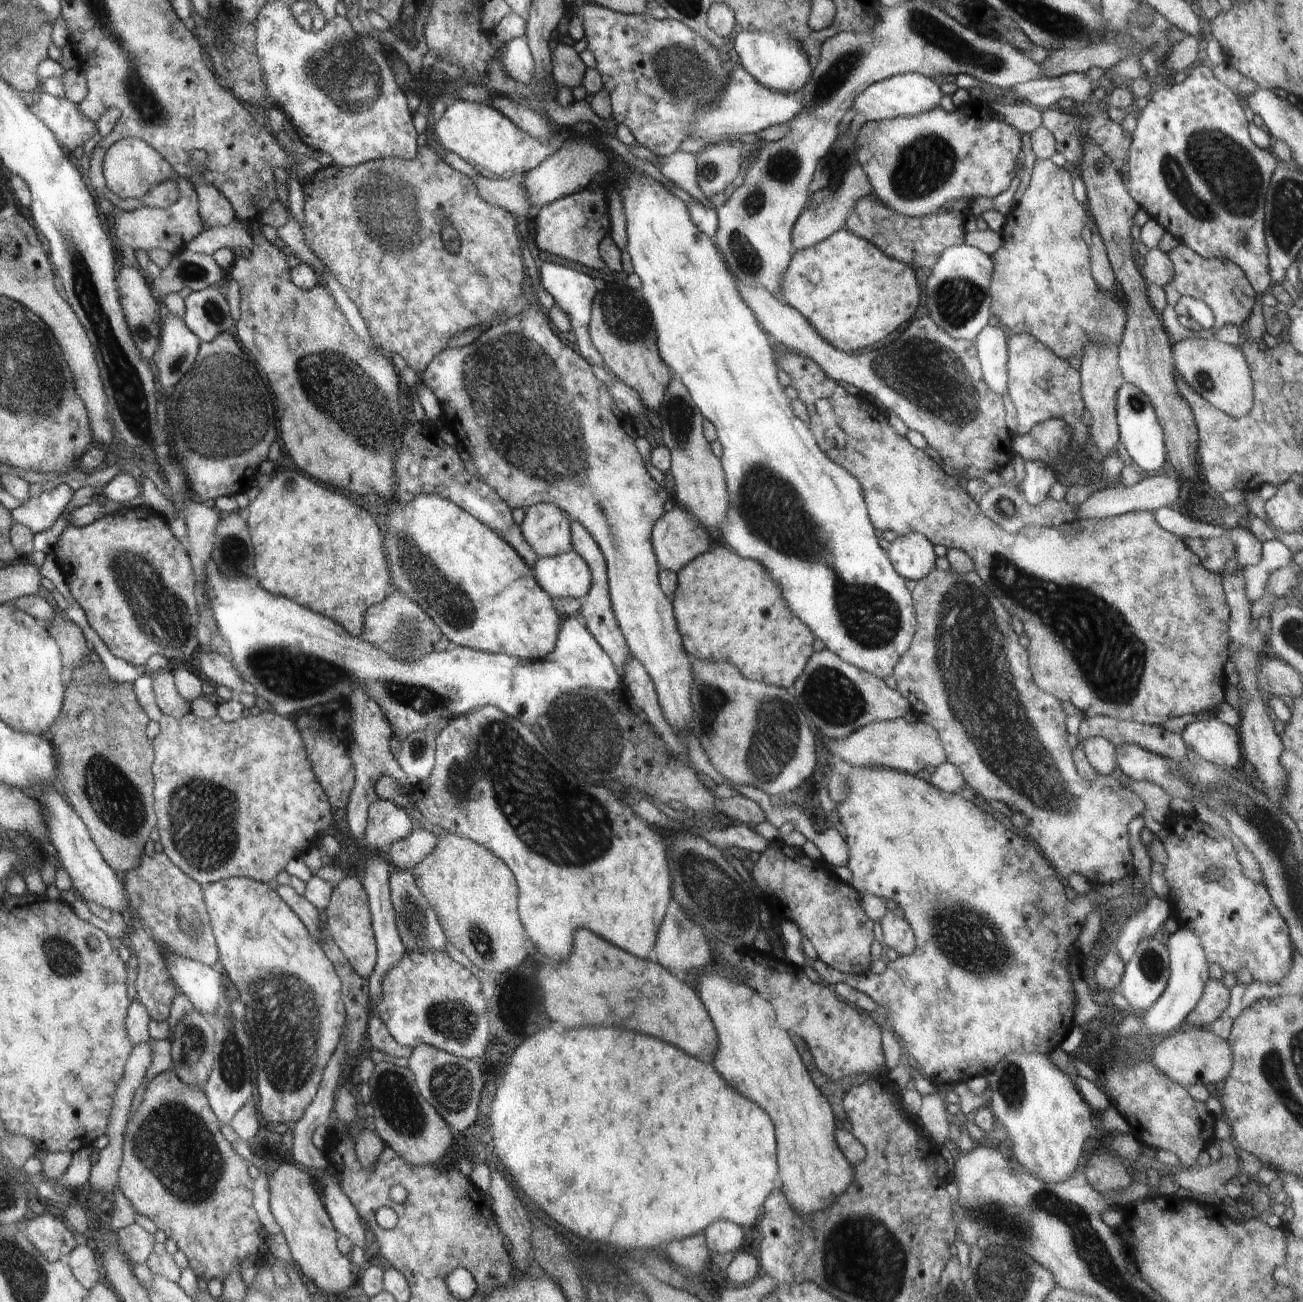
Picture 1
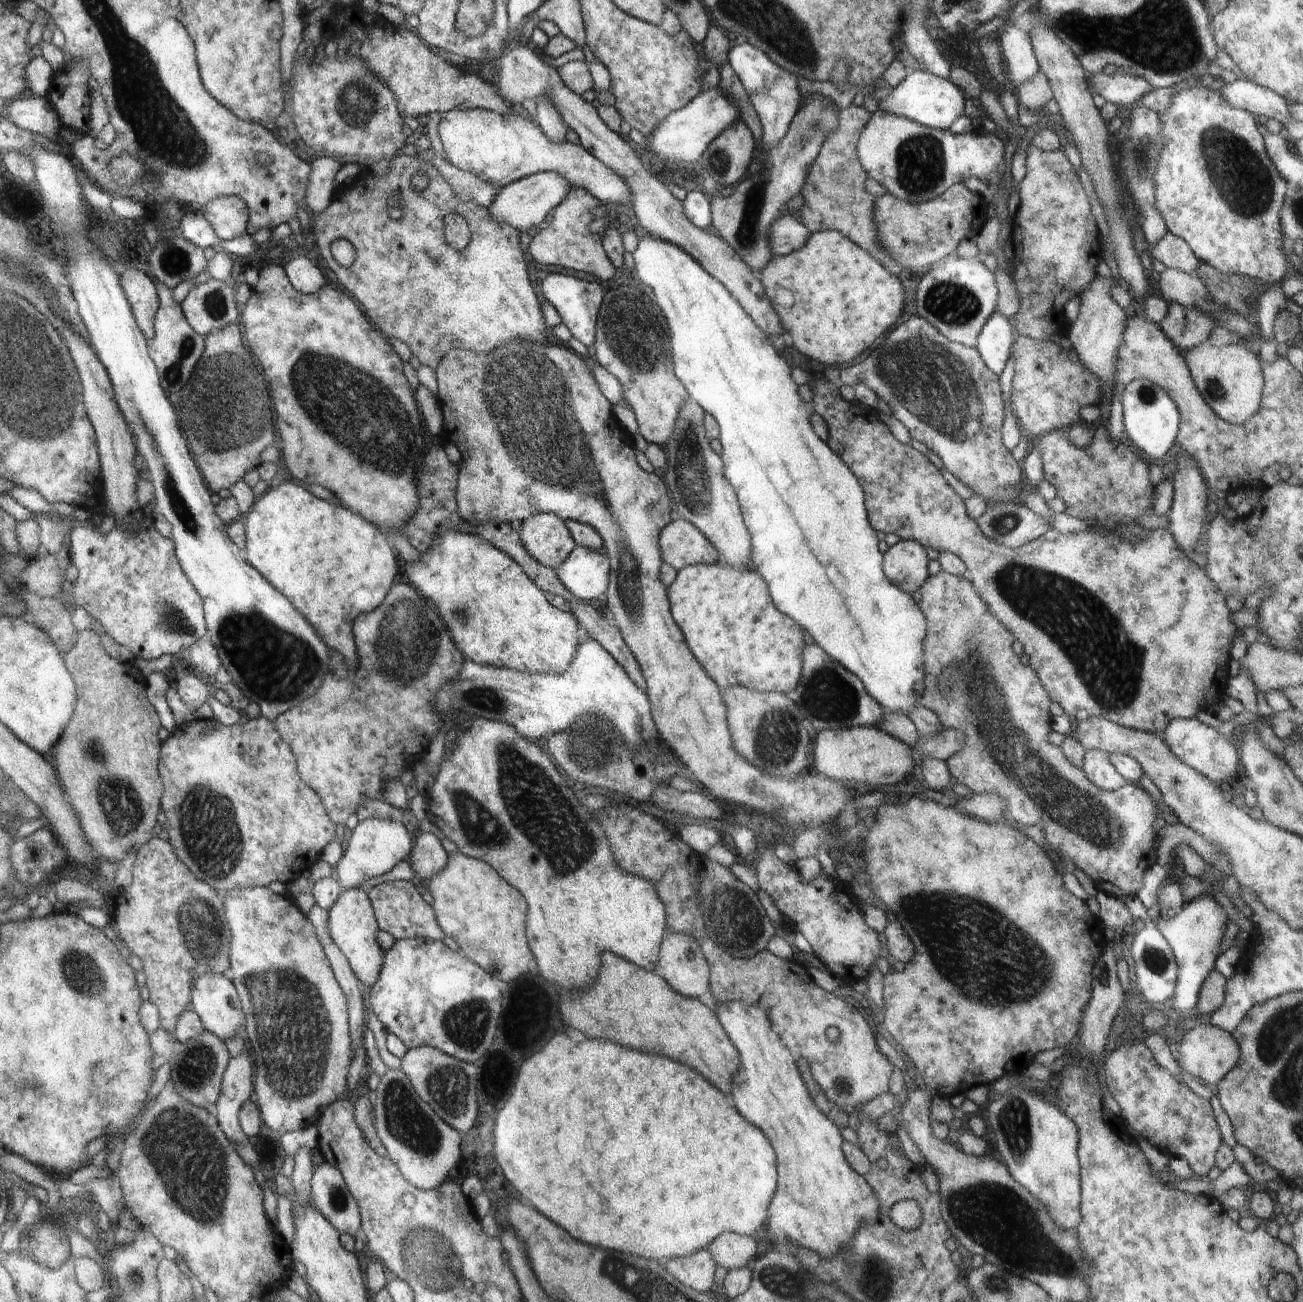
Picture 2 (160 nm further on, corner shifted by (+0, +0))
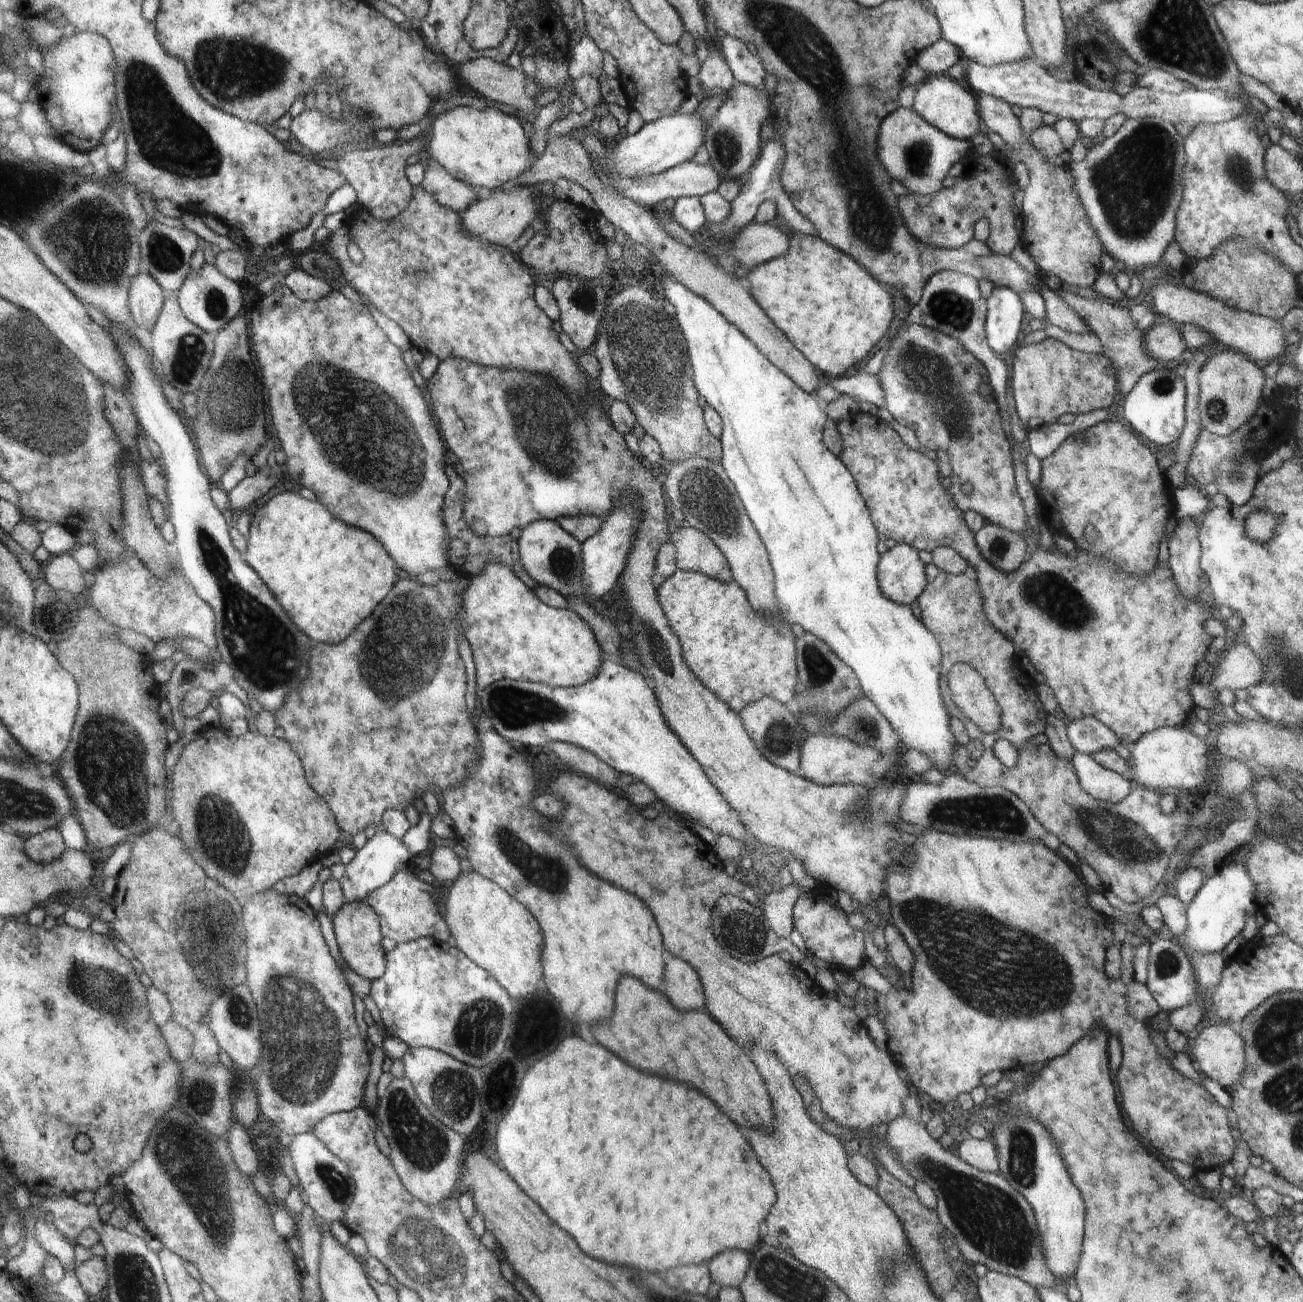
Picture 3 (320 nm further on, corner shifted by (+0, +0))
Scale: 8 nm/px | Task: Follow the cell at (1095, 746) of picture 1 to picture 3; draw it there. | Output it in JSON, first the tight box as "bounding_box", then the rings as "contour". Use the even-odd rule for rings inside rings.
{"bounding_box":[1073,751,1132,803],"contour":[[[1075,751],[1073,765],[1081,787],[1093,798],[1119,803],[1127,798],[1132,782],[1125,776],[1100,766],[1090,755]]]}

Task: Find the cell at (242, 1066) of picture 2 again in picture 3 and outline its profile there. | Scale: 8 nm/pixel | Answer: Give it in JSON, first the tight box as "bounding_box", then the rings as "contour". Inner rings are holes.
{"bounding_box":[226,1122,259,1180],"contour":[[[238,1122],[233,1124],[226,1138],[227,1147],[231,1151],[232,1160],[235,1160],[236,1168],[239,1169],[245,1177],[252,1180],[253,1176],[259,1172],[259,1162],[256,1156],[256,1150],[252,1145],[246,1130]]]}

